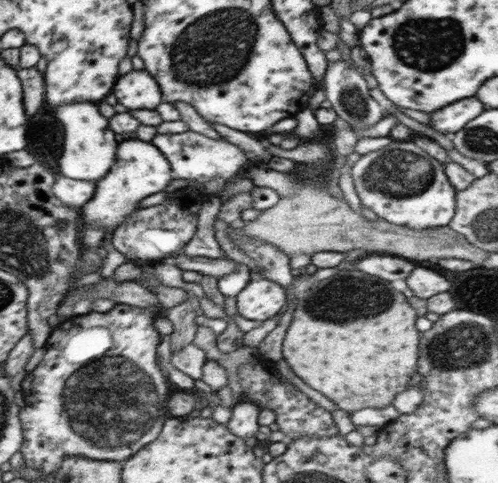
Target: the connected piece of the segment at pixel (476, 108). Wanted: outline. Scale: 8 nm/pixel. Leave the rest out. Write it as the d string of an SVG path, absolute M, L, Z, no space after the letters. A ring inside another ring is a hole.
M463 98L462 100L453 102L450 105L443 106L442 109L436 110L436 114L428 114L430 116L430 126L440 132L440 134L452 134L458 132L466 122L470 122L474 116L478 116L482 112L482 104L476 98Z

